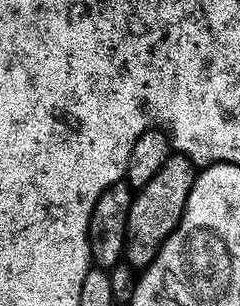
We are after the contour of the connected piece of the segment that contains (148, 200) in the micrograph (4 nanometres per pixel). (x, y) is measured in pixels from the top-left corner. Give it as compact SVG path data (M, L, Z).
M171 158L153 182L132 199L131 213L127 219L126 263L131 263L133 267L139 268L138 270L146 270L158 258L164 242L175 233L183 220L183 212L187 208L196 175L196 169L190 160Z

